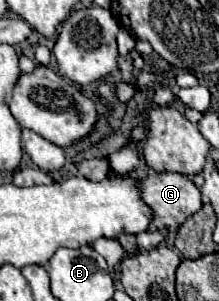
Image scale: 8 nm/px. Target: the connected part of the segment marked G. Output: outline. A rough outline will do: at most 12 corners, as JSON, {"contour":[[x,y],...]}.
{"contour":[[185,174],[141,180],[155,228],[179,228],[201,210],[201,190]]}

